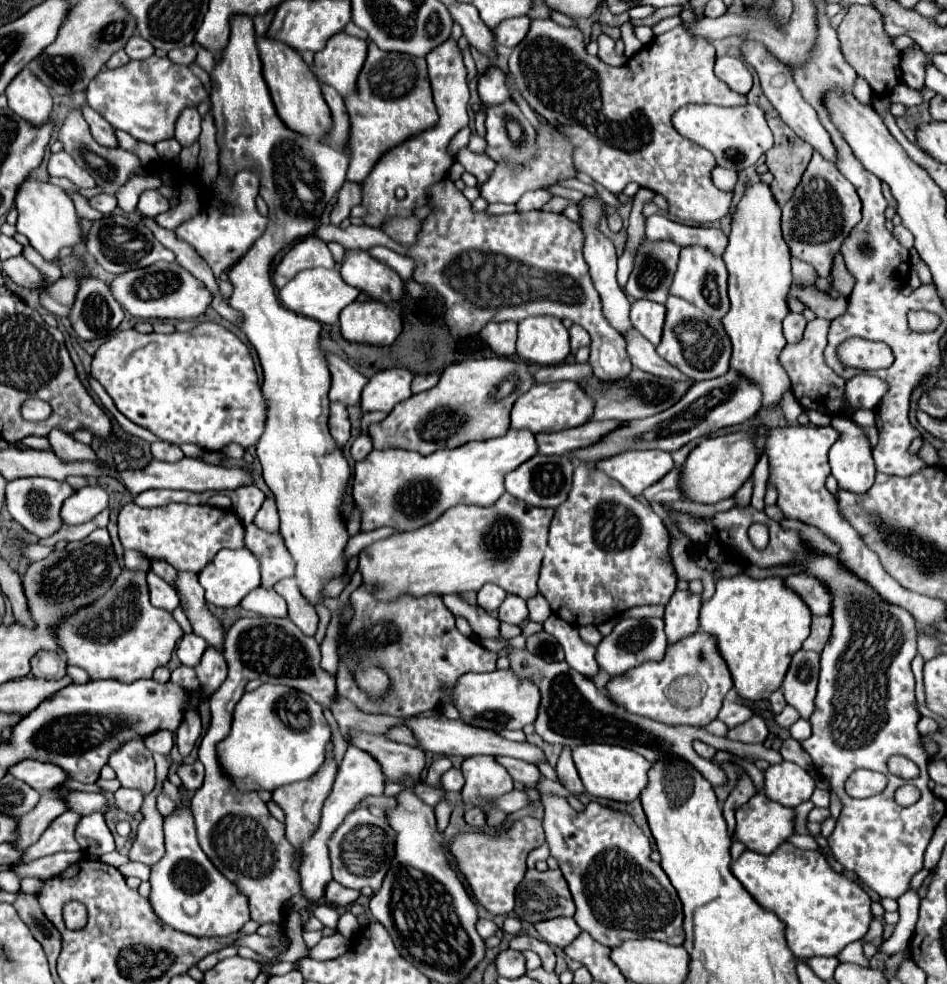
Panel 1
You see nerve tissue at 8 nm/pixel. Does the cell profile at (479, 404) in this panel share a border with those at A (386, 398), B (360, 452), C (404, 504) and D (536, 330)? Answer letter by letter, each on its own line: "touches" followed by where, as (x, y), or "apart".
A: touches (400, 402)
B: touches (371, 440)
C: touches (440, 449)
D: touches (525, 359)

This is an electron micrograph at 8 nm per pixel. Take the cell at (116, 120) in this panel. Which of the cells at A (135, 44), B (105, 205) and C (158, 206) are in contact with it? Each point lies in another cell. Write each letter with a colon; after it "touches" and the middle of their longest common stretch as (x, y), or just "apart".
A: touches (142, 59)
B: apart
C: apart

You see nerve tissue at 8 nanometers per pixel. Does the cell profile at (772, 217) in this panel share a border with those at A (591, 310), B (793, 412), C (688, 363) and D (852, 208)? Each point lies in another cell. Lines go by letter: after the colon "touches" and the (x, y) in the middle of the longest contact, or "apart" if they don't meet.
A: apart
B: touches (781, 397)
C: touches (730, 342)
D: touches (781, 233)

